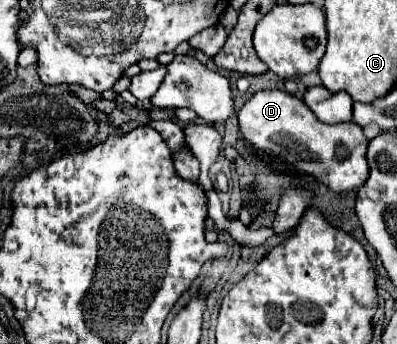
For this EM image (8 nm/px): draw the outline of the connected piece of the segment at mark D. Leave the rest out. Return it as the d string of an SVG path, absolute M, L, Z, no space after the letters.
M257 91L239 111L241 135L259 151L281 157L299 173L309 173L335 191L359 189L367 177L367 139L363 129L349 121L339 125L321 123L309 107L287 91Z

